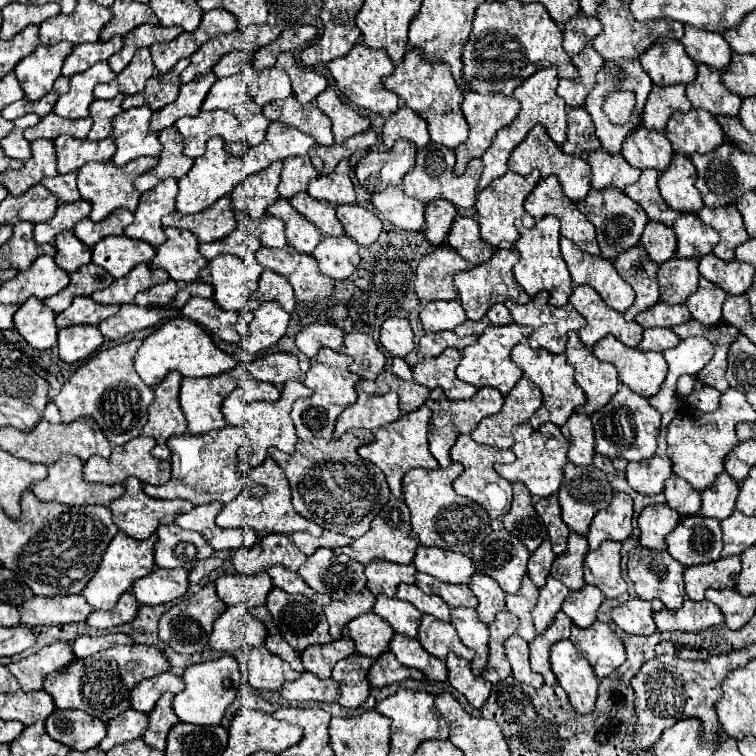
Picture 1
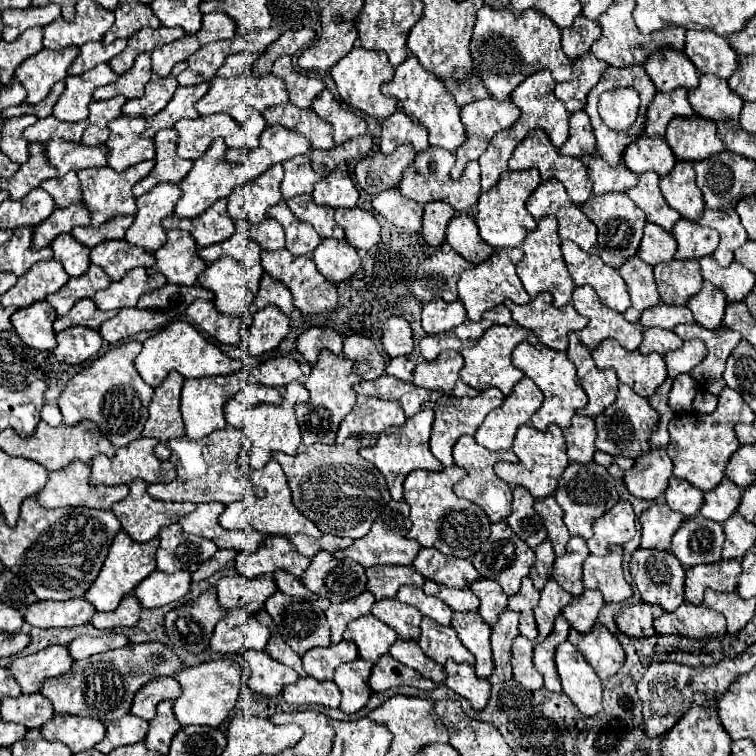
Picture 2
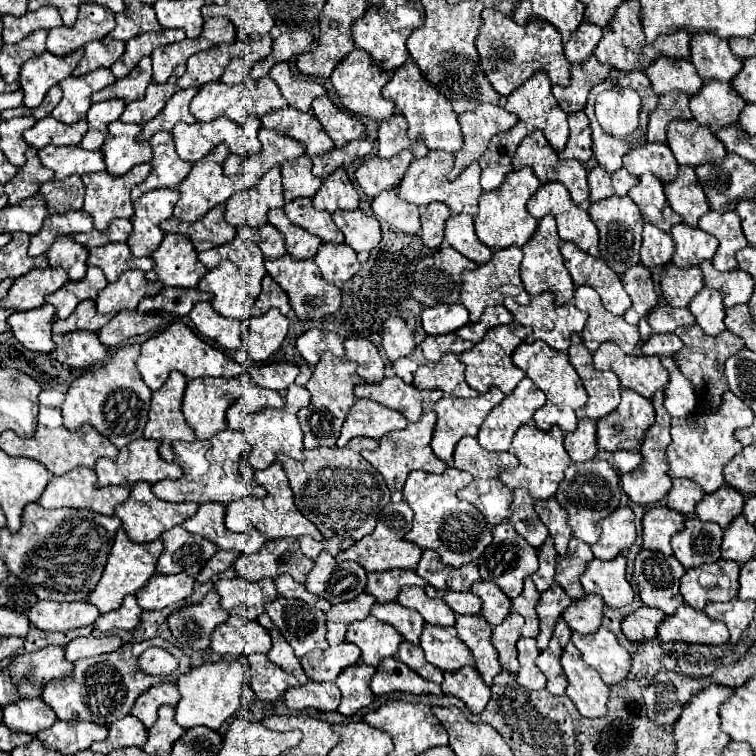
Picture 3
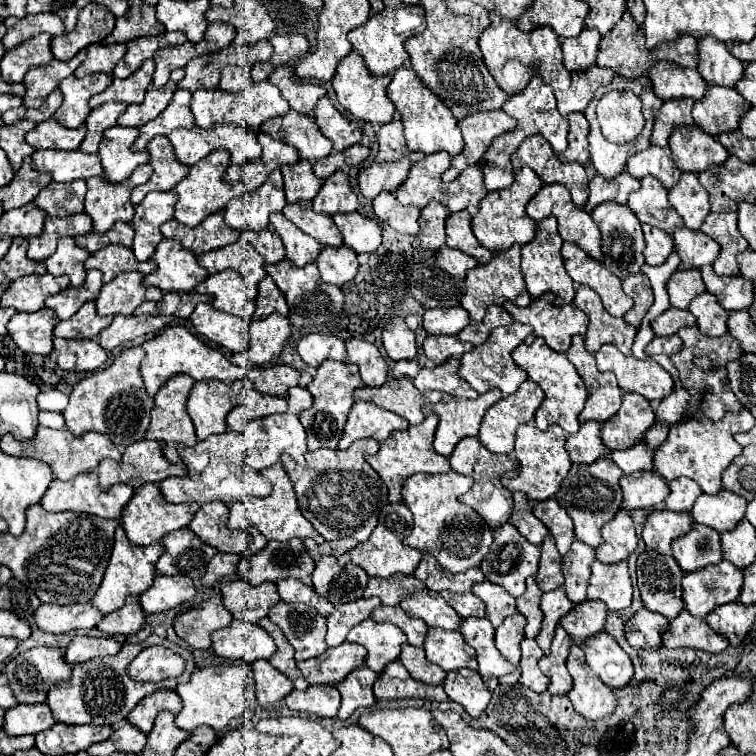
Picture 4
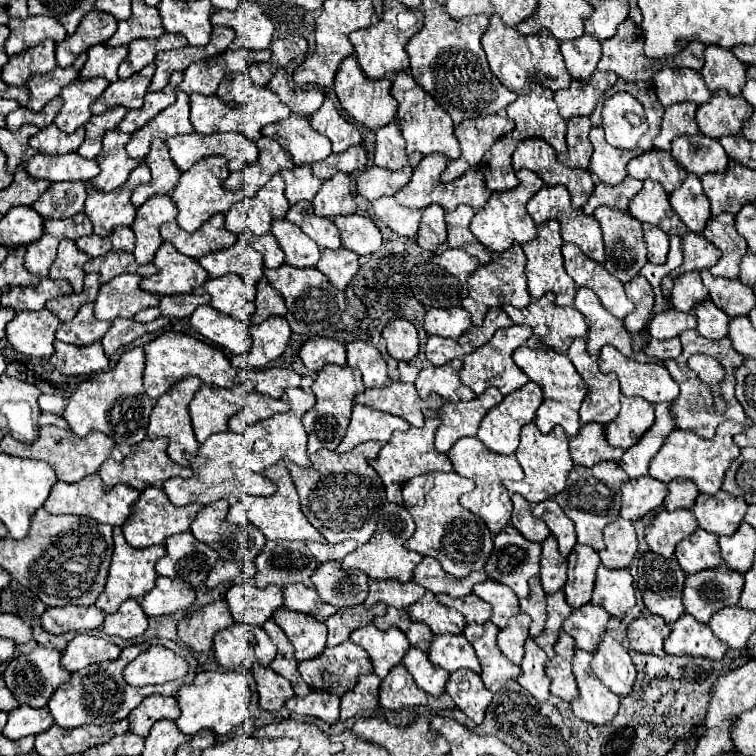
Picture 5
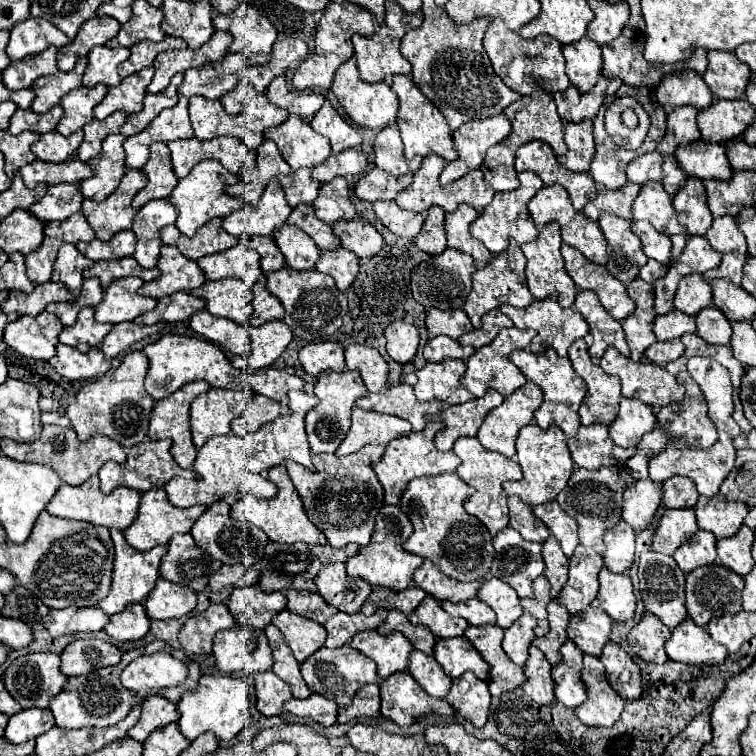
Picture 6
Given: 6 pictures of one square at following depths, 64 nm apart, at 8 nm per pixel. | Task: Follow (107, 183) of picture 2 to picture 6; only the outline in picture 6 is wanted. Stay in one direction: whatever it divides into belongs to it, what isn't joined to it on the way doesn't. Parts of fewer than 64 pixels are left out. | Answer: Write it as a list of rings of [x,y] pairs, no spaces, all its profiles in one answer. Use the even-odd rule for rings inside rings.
[[[128,170],[120,186],[102,202],[84,200],[82,212],[100,240],[110,240],[120,230],[132,228],[136,210],[130,206],[134,194],[146,186],[148,178],[144,170]]]

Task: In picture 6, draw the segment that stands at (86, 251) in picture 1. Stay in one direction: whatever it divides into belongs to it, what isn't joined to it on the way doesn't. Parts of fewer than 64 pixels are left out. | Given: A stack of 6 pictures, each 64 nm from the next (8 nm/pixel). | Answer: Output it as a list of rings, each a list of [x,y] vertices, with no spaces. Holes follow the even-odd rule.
[[[62,244],[58,250],[58,258],[54,262],[54,272],[52,272],[52,280],[54,282],[64,282],[66,288],[78,296],[80,288],[82,288],[82,270],[92,266],[94,262],[88,260],[86,256],[82,256],[78,252],[78,248],[74,244]]]

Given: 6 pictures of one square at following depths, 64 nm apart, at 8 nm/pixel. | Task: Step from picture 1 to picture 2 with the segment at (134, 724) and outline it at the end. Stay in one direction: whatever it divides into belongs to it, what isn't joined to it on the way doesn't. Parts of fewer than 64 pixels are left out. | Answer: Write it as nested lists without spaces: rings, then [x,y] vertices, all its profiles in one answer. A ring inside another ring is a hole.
[[[128,712],[120,720],[106,724],[106,736],[94,748],[100,750],[102,754],[108,754],[110,750],[114,750],[118,746],[142,742],[146,732],[148,732],[148,722],[138,718],[138,716],[134,716],[132,712]]]

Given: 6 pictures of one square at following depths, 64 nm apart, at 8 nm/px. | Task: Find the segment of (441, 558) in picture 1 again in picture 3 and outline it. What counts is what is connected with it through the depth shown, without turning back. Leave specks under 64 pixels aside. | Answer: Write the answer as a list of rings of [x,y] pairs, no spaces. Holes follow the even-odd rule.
[[[424,550],[422,558],[416,566],[416,574],[422,576],[430,586],[438,590],[470,590],[474,582],[480,582],[480,574],[476,564],[464,564],[464,568],[448,568],[442,564],[440,556],[432,550]]]

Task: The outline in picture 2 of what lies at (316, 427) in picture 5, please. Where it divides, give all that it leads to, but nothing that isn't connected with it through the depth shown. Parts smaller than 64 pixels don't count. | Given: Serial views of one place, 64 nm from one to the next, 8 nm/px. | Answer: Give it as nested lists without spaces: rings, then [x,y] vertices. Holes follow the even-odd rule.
[[[328,350],[320,352],[316,364],[312,366],[312,372],[308,376],[308,380],[304,382],[304,386],[310,390],[310,400],[304,404],[296,406],[296,420],[302,432],[302,440],[304,444],[334,444],[336,438],[336,430],[342,422],[342,418],[354,408],[356,404],[356,392],[354,392],[354,384],[358,384],[360,378],[352,372],[352,360],[344,358],[344,356],[336,356]]]

